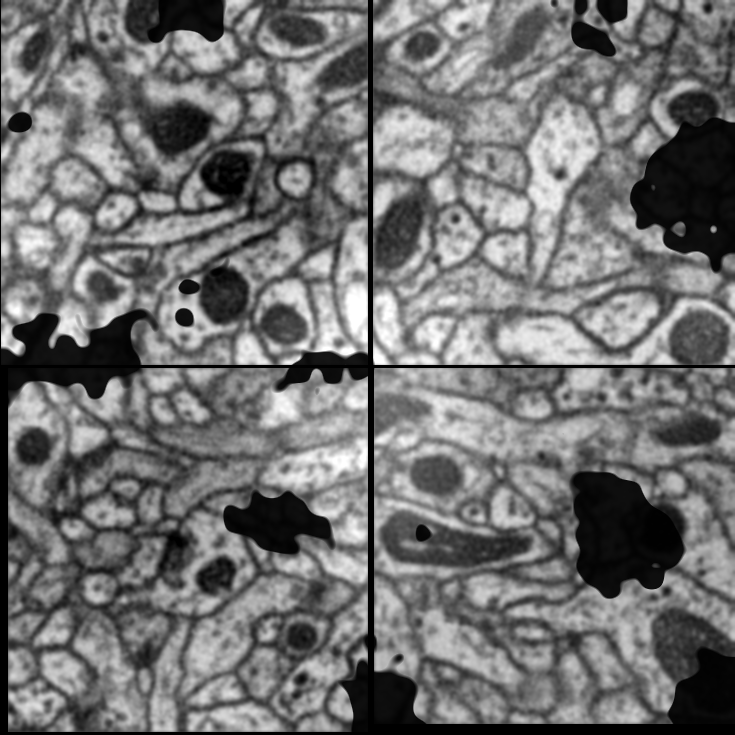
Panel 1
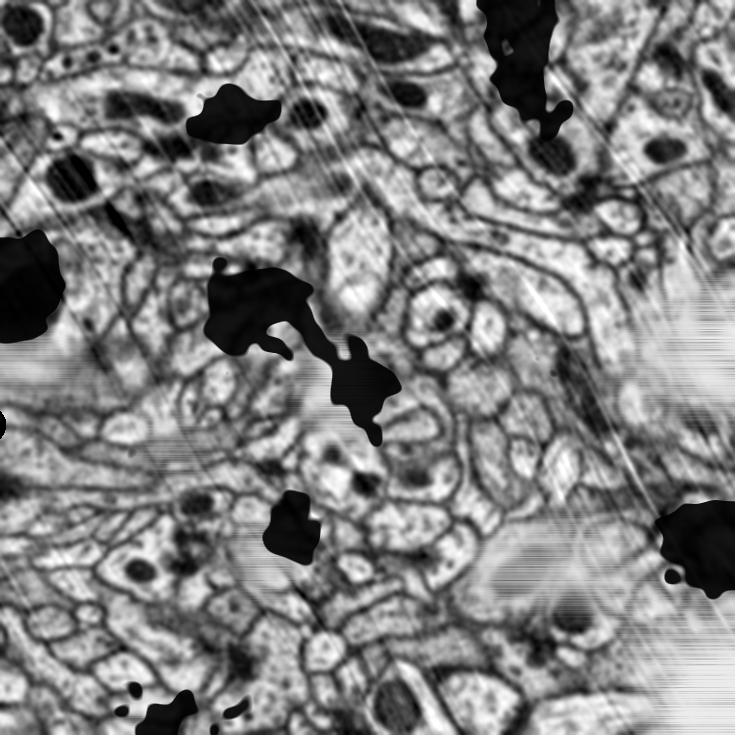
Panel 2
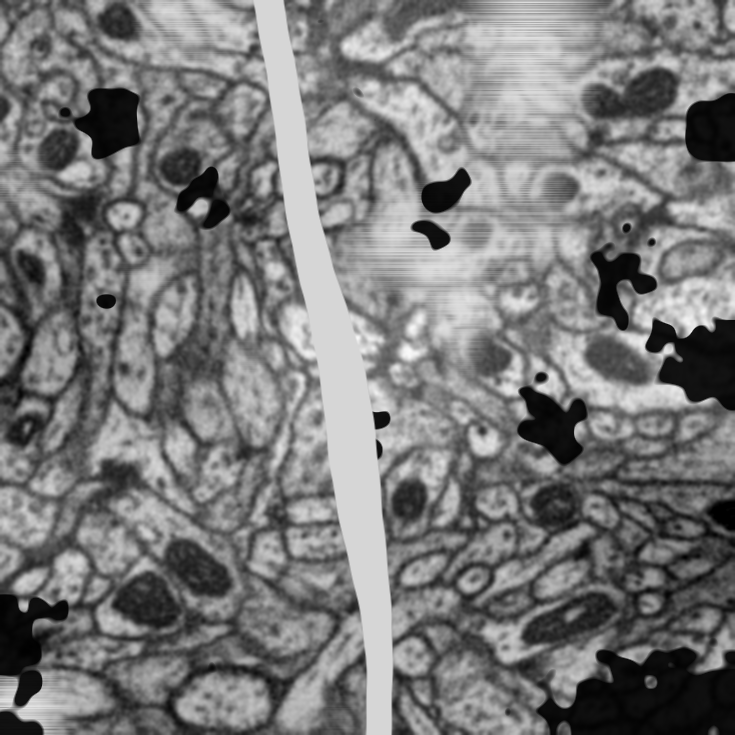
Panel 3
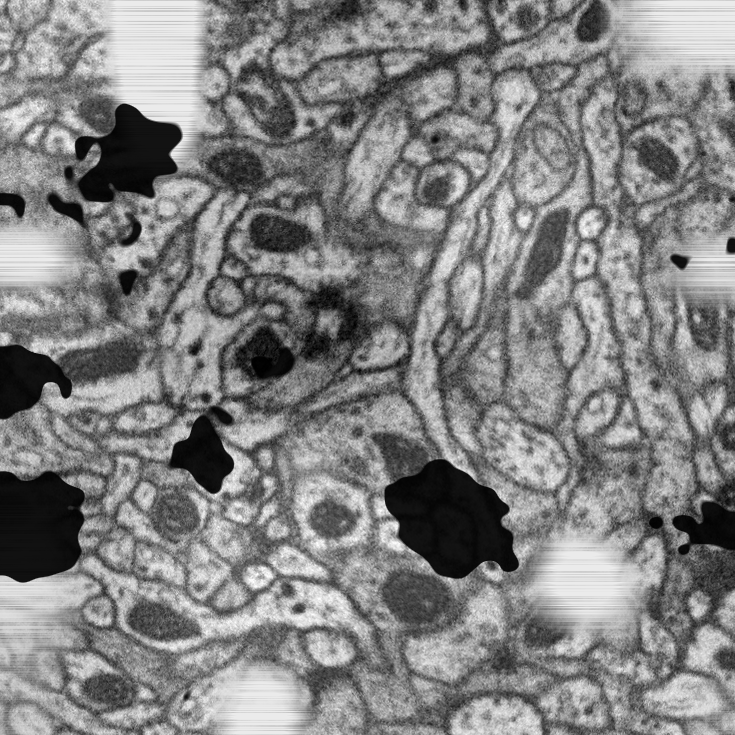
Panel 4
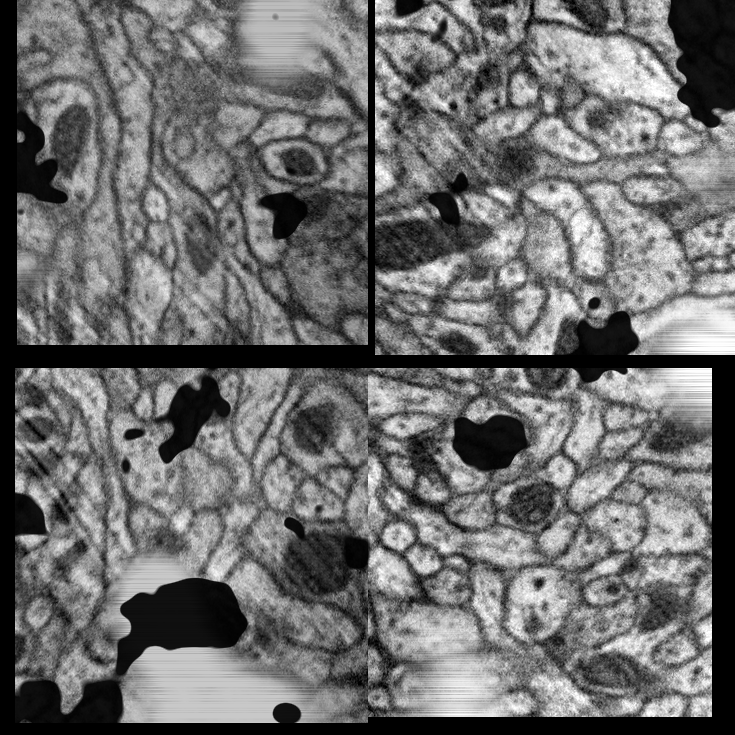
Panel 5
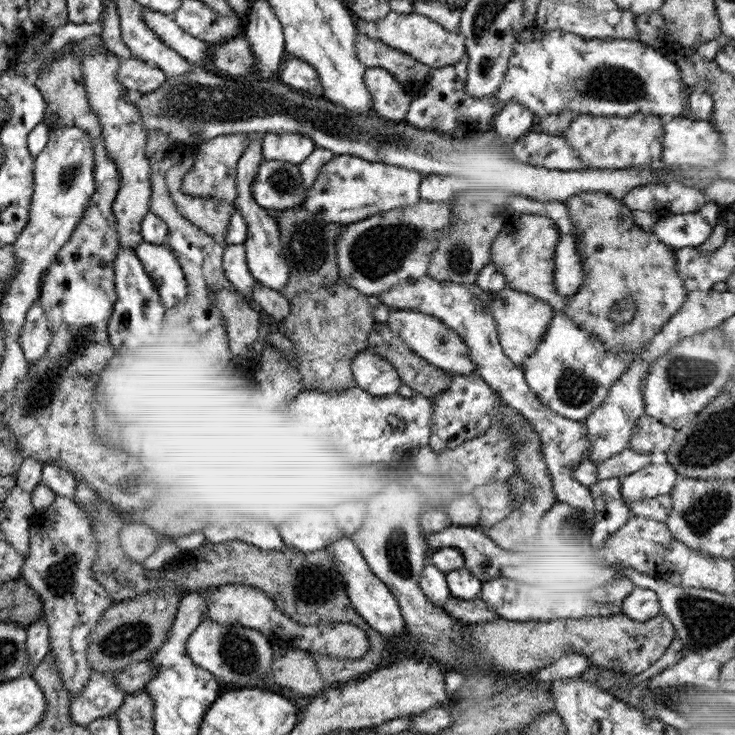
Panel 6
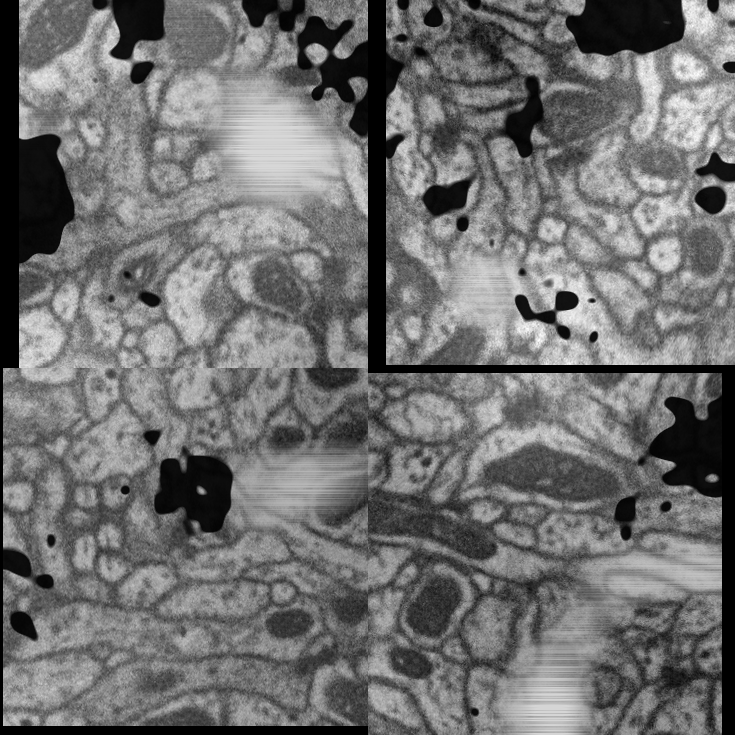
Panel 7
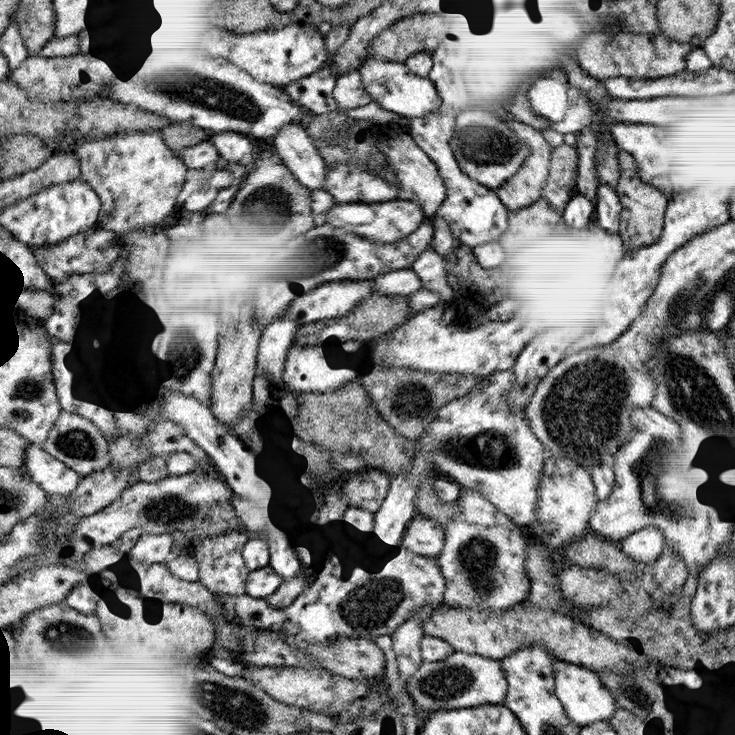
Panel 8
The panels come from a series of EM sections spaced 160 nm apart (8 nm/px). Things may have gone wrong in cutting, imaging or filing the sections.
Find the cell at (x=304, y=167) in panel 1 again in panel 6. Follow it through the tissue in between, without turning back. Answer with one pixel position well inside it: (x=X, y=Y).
(x=276, y=185)

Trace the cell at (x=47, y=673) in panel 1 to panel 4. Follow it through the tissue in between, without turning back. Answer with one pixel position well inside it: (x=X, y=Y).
(x=329, y=650)

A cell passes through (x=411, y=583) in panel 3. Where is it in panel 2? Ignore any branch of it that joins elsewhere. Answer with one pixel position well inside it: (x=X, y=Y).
(x=356, y=568)

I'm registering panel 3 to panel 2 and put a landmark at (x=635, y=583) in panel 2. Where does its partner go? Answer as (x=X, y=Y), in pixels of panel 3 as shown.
(x=80, y=572)

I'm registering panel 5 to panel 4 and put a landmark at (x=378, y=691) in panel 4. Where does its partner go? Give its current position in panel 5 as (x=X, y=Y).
(x=360, y=669)

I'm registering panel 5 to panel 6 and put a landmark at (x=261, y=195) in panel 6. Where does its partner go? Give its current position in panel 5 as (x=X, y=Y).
(x=261, y=167)

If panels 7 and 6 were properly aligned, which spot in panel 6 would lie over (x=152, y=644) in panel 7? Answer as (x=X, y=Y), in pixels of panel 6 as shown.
(x=507, y=655)

